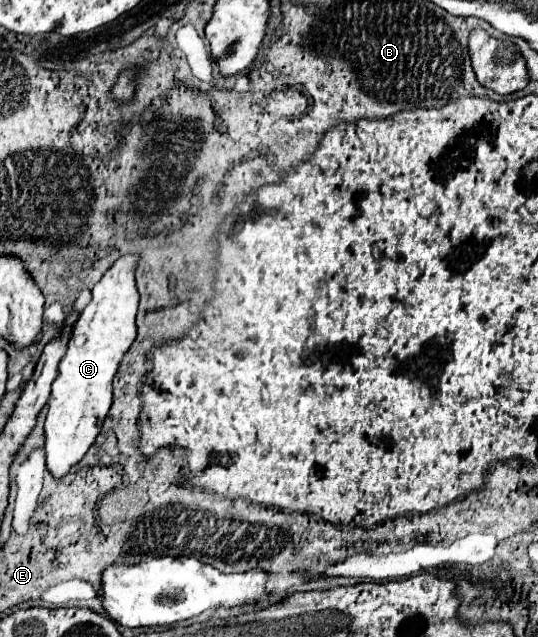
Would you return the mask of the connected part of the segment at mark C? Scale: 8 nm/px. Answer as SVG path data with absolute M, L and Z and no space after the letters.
M121 255L93 287L89 305L81 311L73 325L67 355L59 365L59 375L53 381L49 399L49 415L45 421L45 451L47 469L53 477L63 477L71 465L79 463L101 431L103 419L111 407L111 381L119 361L135 341L135 315L139 293L135 287L139 255Z

